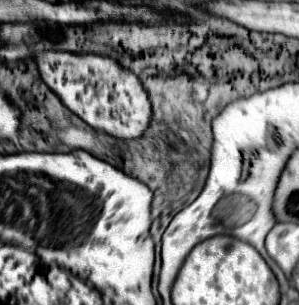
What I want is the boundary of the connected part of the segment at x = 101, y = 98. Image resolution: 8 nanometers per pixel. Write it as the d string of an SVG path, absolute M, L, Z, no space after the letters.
M46 50L34 54L42 80L60 96L64 106L78 114L92 128L116 138L140 138L150 122L152 110L146 90L136 74L104 56L76 56L66 50Z

